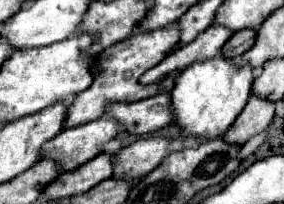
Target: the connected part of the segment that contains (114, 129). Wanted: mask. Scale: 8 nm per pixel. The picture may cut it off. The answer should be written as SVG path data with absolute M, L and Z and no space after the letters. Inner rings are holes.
M102 116L98 120L66 128L54 140L46 142L42 156L54 158L62 164L62 170L74 170L102 152L102 146L114 140L120 132L120 124L114 118Z

